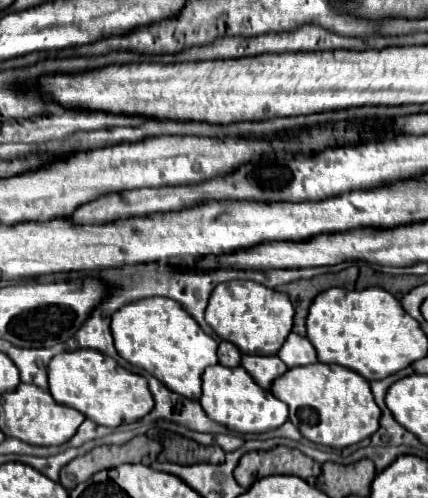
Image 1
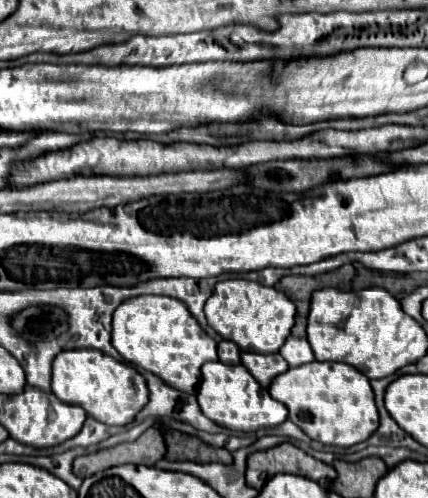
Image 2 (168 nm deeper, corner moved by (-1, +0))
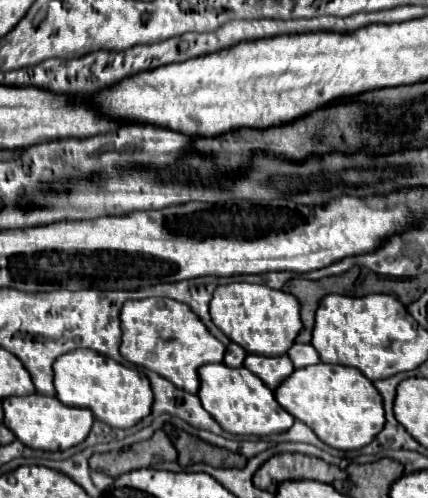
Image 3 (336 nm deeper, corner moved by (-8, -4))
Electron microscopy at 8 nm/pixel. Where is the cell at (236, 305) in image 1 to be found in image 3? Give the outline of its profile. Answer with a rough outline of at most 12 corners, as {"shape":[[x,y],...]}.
{"shape":[[264,284],[218,286],[212,322],[248,354],[280,356],[300,302]]}

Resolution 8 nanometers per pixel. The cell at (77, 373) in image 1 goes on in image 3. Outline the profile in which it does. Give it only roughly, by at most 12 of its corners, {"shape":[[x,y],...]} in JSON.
{"shape":[[86,348],[54,364],[56,396],[112,428],[152,412],[148,378]]}

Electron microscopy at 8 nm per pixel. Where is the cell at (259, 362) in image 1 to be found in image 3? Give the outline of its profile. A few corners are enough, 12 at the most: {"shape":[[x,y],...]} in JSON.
{"shape":[[248,354],[244,366],[270,390],[292,372],[284,356]]}

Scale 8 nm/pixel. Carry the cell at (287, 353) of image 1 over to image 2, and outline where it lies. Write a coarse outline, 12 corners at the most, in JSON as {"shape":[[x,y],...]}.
{"shape":[[289,336],[279,354],[289,366],[315,360],[305,338]]}

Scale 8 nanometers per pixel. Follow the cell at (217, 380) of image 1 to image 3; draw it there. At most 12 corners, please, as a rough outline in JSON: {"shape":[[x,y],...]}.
{"shape":[[200,368],[204,410],[230,434],[270,436],[294,416],[248,368]]}

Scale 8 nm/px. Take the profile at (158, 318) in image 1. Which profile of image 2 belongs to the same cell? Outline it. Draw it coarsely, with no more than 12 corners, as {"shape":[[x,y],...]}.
{"shape":[[135,296],[113,314],[125,362],[187,394],[217,342],[181,300]]}

